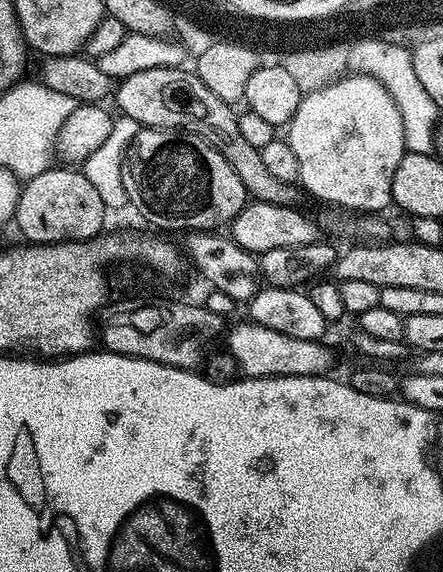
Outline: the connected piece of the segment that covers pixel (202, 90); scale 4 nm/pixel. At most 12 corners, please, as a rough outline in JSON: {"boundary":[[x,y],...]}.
{"boundary":[[187,68],[123,78],[114,102],[146,129],[213,145],[249,198],[291,209],[282,183],[238,132],[238,113]]}

